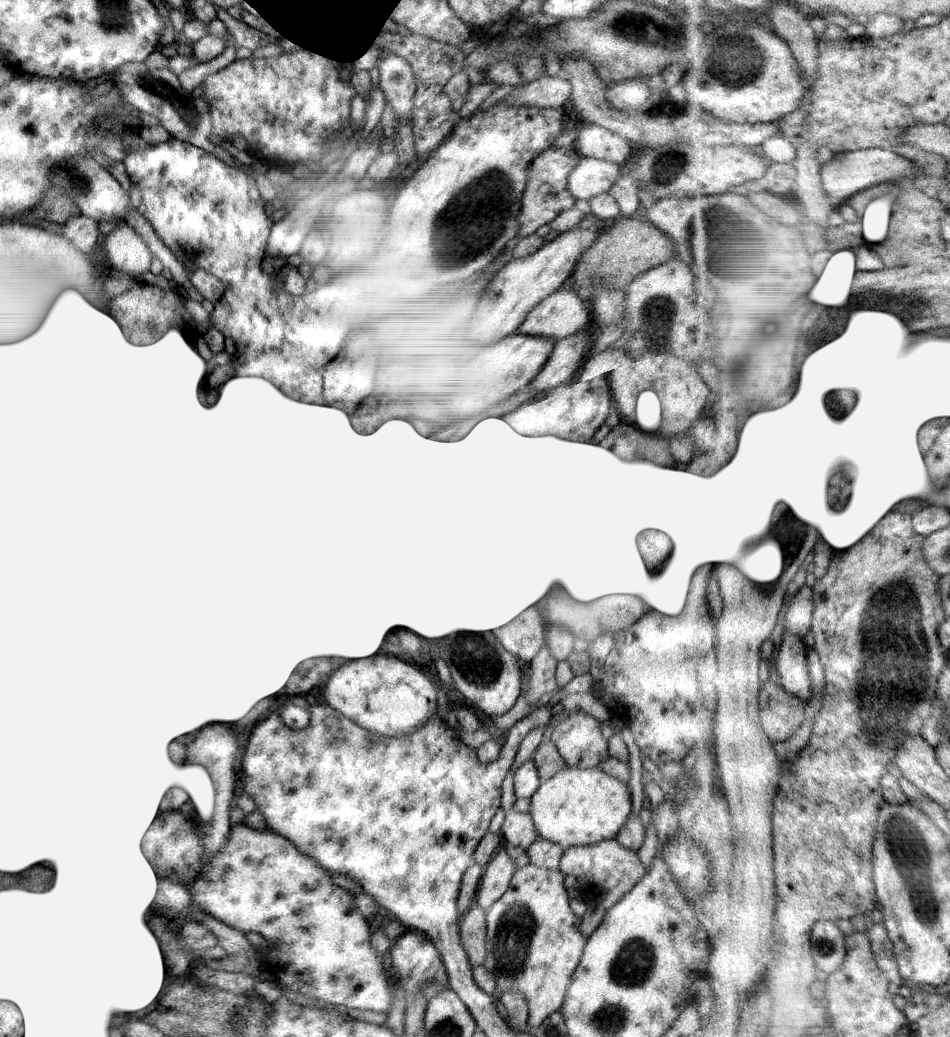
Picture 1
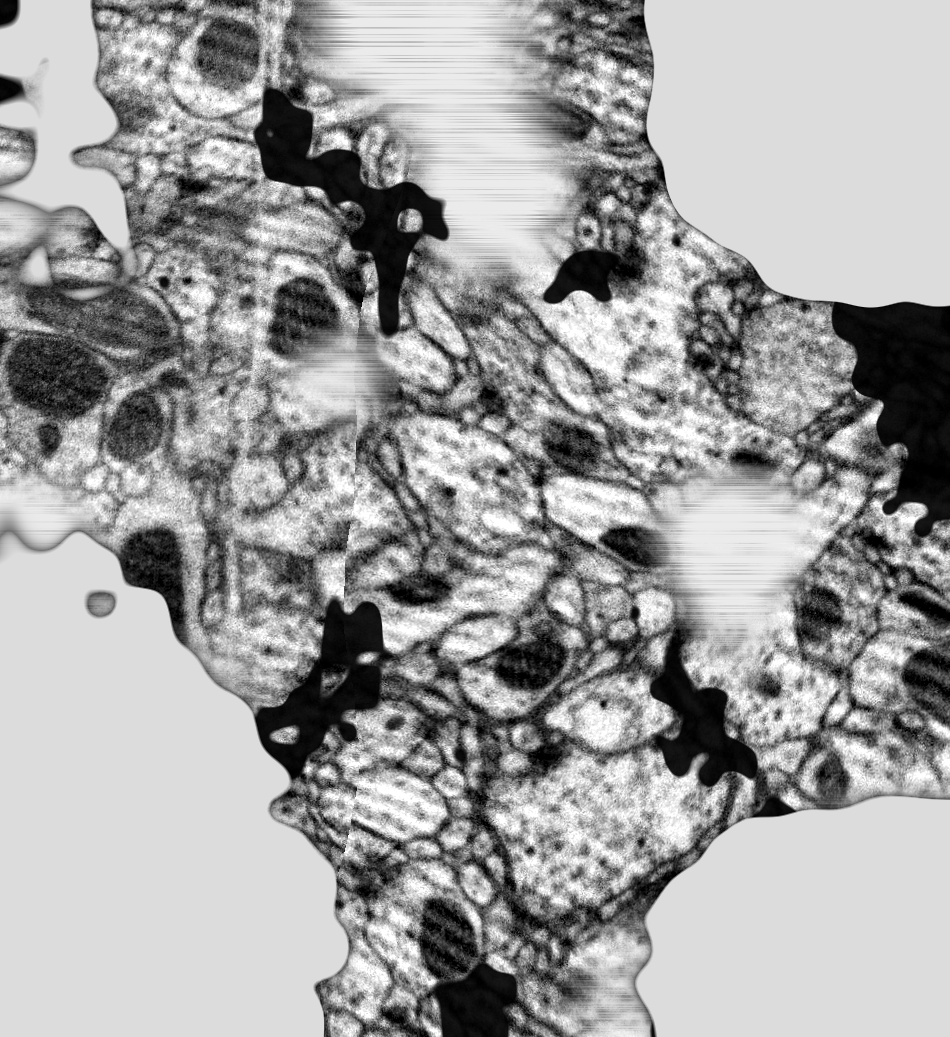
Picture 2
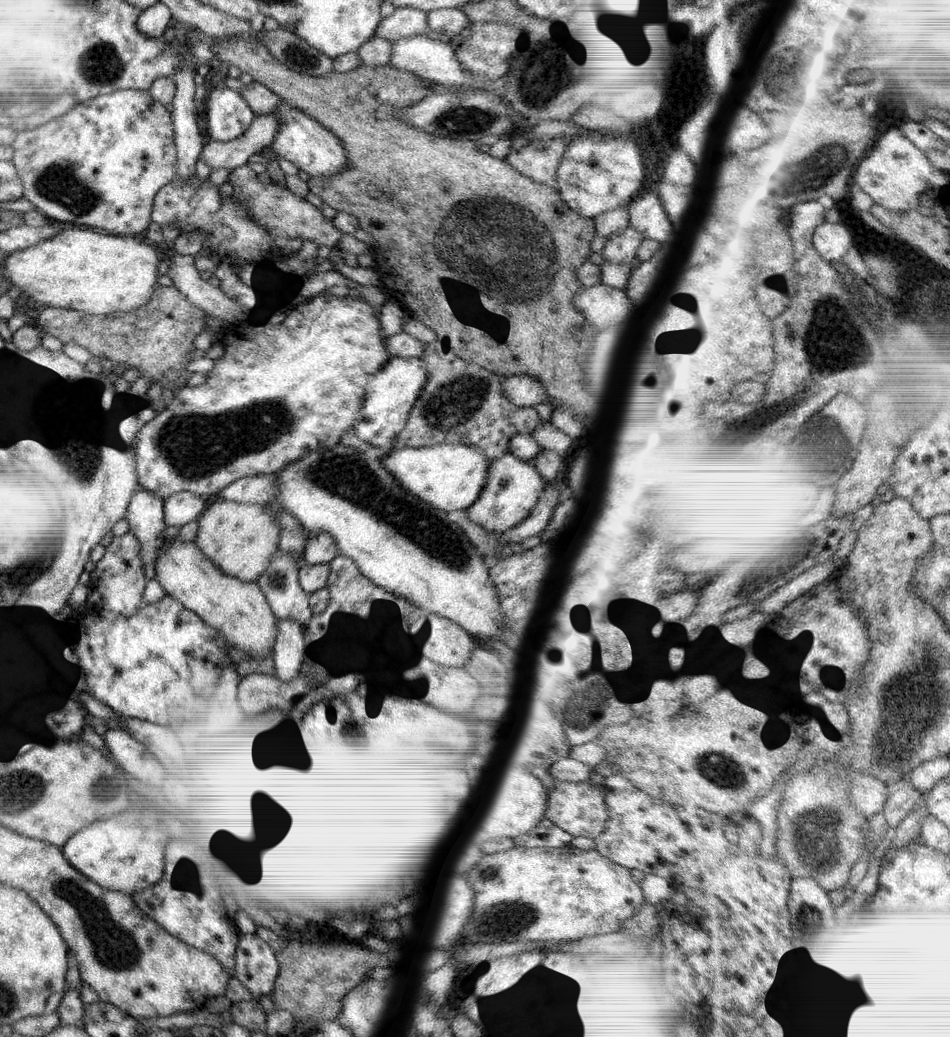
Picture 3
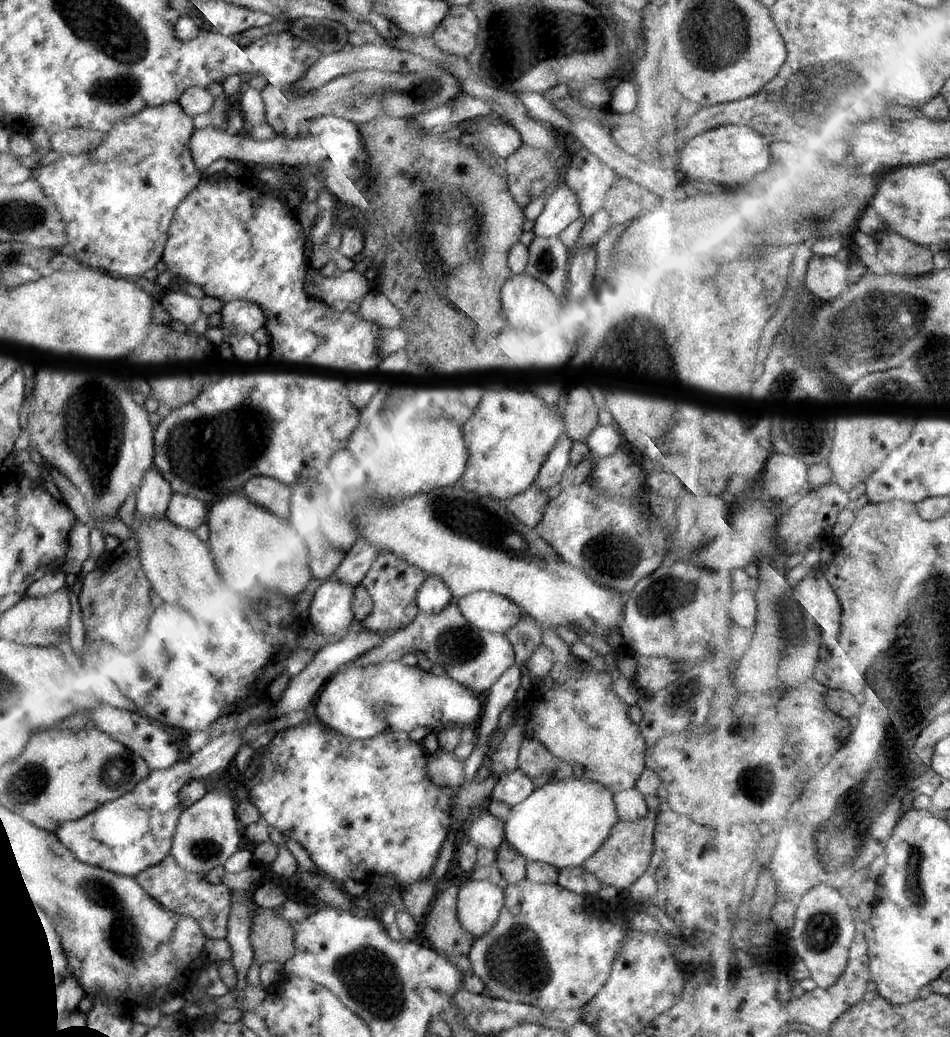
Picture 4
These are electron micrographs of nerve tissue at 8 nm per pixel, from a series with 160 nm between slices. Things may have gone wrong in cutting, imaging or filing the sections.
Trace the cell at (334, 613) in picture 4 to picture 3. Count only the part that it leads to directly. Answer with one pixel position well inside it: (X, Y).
(288, 648)

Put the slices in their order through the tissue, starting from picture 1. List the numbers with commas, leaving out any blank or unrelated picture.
1, 2, 4, 3

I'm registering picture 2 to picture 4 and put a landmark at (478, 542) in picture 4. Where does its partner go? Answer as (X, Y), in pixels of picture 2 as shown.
(510, 573)

